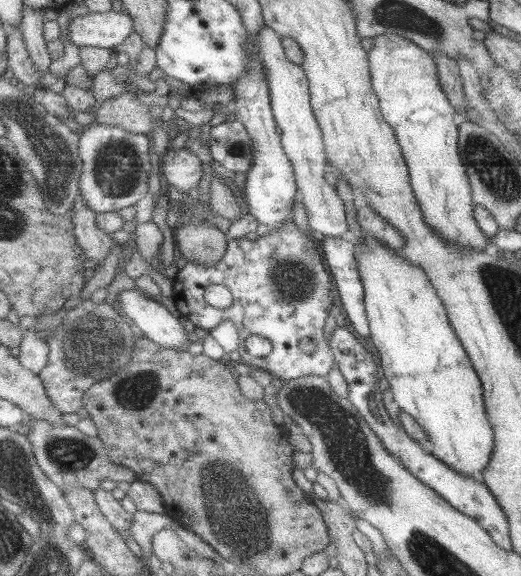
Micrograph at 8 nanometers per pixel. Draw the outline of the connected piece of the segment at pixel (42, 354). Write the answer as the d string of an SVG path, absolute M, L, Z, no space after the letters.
M23 316L20 328L26 333L24 343L20 346L20 363L30 371L39 374L50 359L50 348L45 338L33 331L37 323L35 316Z

